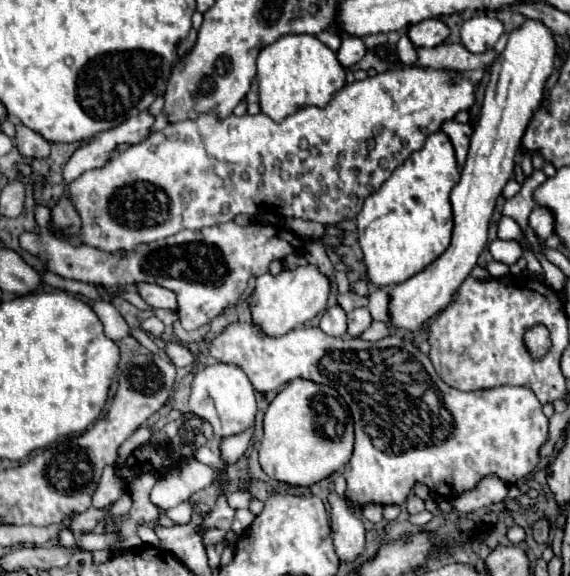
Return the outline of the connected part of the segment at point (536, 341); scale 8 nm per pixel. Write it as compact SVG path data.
M534 326L526 332L524 336L524 342L526 342L526 348L530 350L530 354L534 358L542 358L548 348L550 348L550 338L548 338L548 330L544 326Z

